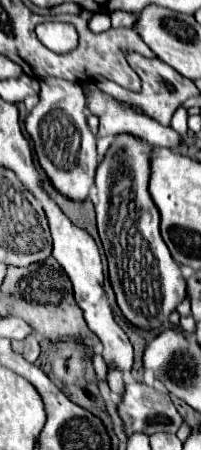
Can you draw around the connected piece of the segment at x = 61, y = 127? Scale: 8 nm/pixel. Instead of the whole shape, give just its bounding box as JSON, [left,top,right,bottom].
[24,78,98,204]

